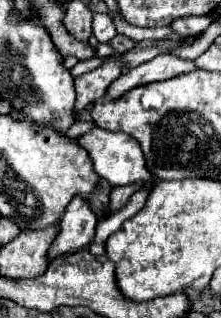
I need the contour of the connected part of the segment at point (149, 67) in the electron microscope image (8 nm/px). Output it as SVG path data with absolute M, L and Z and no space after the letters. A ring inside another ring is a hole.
M162 54L156 56L136 68L130 68L126 74L120 74L120 78L116 78L112 82L112 86L108 88L108 96L112 100L124 96L128 90L134 90L136 86L144 86L150 82L158 82L158 80L168 80L174 78L178 74L184 72L192 72L196 66L192 60L180 60L172 54Z

